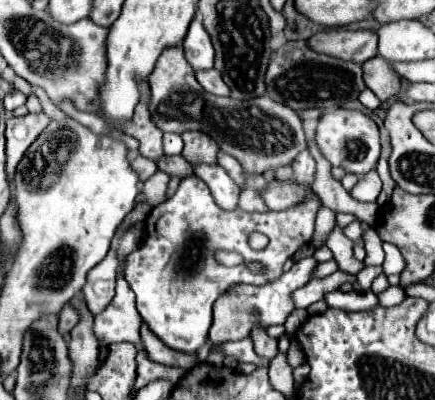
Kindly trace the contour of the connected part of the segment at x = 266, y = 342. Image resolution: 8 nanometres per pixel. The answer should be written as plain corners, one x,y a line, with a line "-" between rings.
255,328
255,332
251,332
249,336
253,340
253,346
255,346
255,352
259,356
265,356
265,358
273,358
277,354
277,338
271,338
267,336
267,330
265,328

